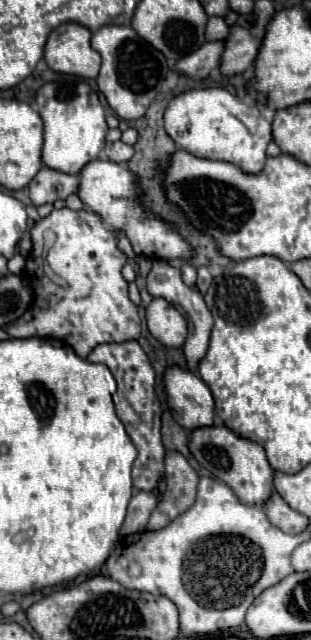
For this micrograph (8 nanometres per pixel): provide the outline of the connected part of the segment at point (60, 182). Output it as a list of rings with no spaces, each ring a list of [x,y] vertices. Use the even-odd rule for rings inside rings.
[[[42,167],[38,175],[30,181],[30,199],[32,203],[44,205],[44,203],[54,203],[56,199],[66,199],[72,193],[78,193],[78,177],[76,175],[66,175],[60,171],[54,171],[50,167]]]

